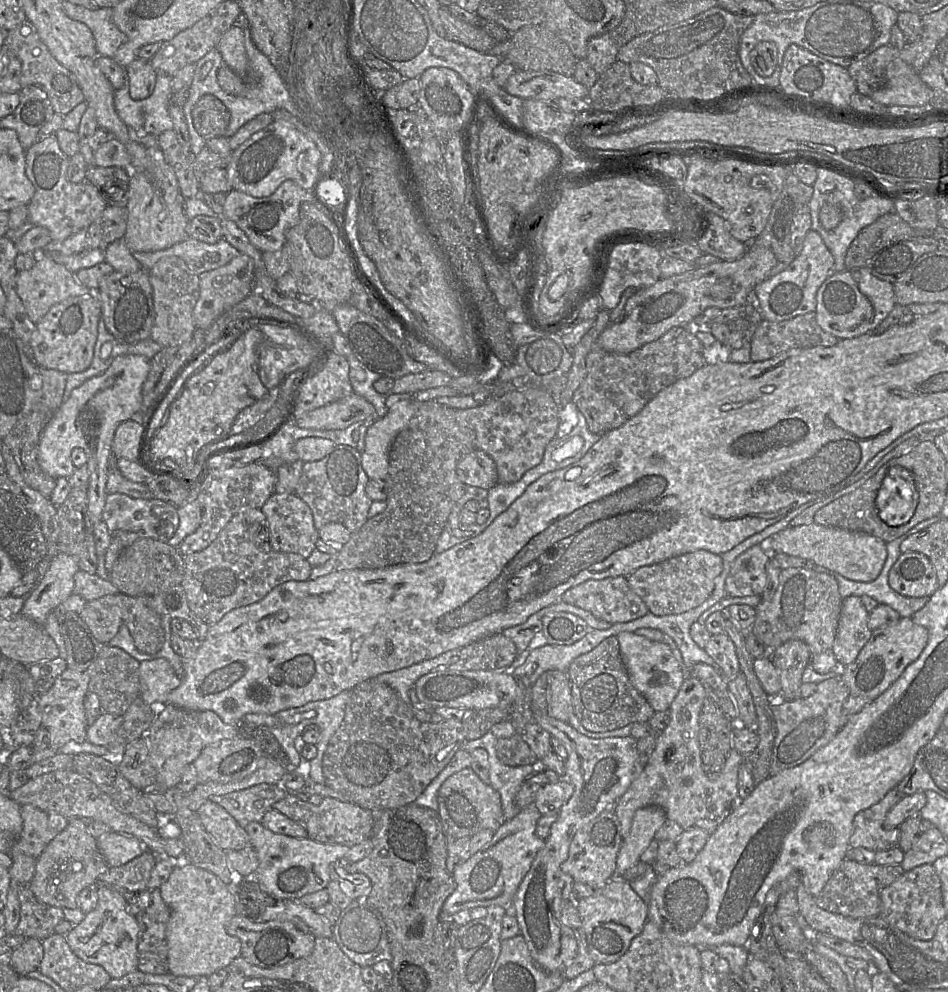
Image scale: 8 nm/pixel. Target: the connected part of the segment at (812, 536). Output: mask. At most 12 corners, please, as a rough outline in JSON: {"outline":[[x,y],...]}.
{"outline":[[816,523],[762,543],[847,579],[875,580],[886,542]]}

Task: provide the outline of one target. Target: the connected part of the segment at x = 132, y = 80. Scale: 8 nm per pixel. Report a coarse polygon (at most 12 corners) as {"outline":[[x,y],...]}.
{"outline":[[134,59],[127,67],[134,100],[154,91],[157,71],[151,61]]}

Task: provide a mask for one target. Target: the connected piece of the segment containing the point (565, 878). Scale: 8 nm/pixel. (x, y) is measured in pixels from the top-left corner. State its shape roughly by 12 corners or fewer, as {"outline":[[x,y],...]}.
{"outline":[[547,714],[564,744],[561,807],[507,908],[534,962],[575,958],[560,921],[576,832],[613,807],[644,766],[631,736],[593,739]]}

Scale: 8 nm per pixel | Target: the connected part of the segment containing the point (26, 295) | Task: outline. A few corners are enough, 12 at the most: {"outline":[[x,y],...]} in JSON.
{"outline":[[40,252],[18,271],[17,294],[32,322],[92,290]]}

